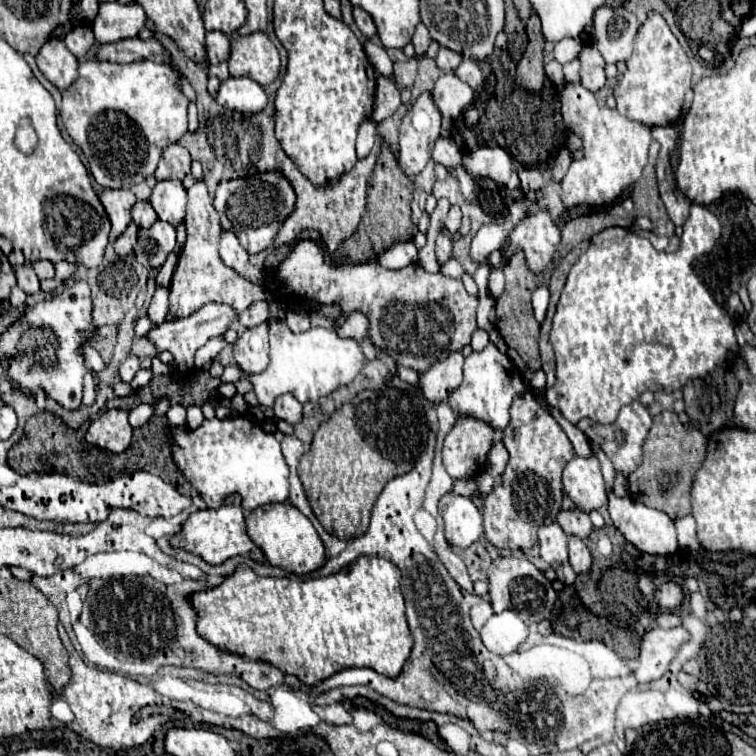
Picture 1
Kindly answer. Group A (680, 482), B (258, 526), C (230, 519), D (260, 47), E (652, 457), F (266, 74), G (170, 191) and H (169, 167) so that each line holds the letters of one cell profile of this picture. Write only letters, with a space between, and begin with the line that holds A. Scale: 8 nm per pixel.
A E
B
C
D F
G
H

